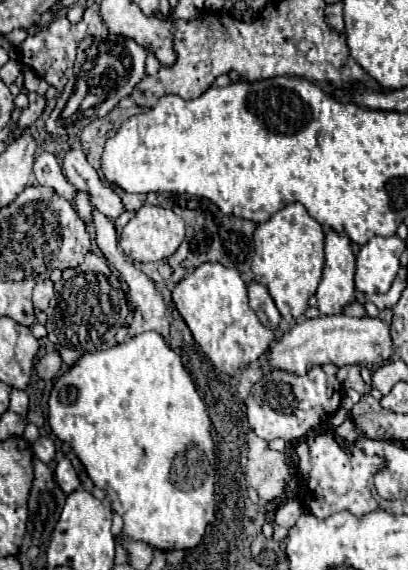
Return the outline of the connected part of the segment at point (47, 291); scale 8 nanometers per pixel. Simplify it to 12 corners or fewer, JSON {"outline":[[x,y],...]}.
{"outline":[[51,279],[39,281],[33,289],[33,305],[41,311],[55,296]]}

